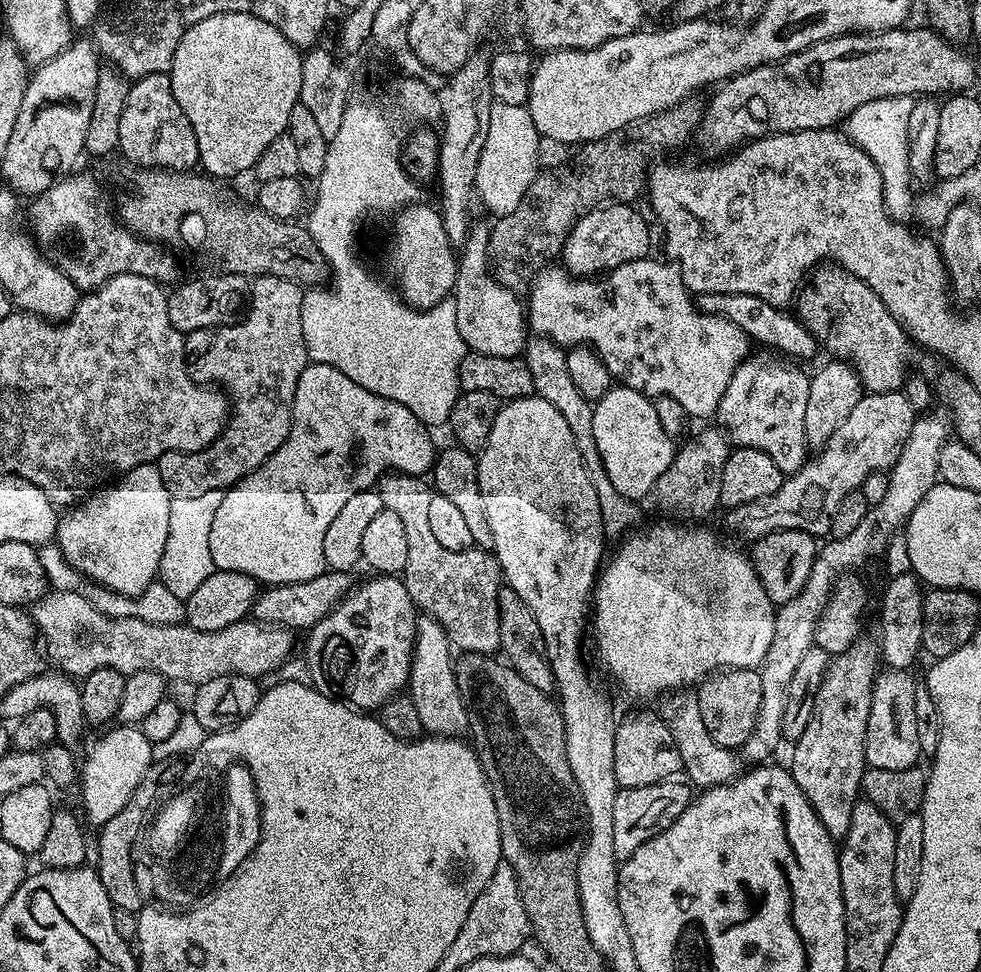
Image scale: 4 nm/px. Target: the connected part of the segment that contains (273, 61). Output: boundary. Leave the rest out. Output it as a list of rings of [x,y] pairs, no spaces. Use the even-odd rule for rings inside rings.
[[[214,14],[182,34],[172,59],[172,89],[182,114],[194,126],[199,167],[207,175],[228,178],[224,176],[251,173],[262,150],[287,133],[290,110],[300,103],[303,61],[301,49],[254,14]]]

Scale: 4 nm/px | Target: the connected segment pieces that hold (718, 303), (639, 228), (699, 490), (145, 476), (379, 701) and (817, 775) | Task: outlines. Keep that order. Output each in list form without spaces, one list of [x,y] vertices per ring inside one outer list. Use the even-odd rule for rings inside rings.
[[[701,292],[695,297],[694,303],[701,312],[711,316],[721,316],[734,326],[738,326],[747,334],[749,341],[765,344],[768,348],[777,348],[790,356],[797,356],[800,360],[808,360],[818,352],[816,339],[807,324],[797,318],[791,311],[776,308],[770,302],[758,298],[754,294],[710,294]]]
[[[605,202],[599,208],[591,208],[579,222],[570,230],[570,234],[564,243],[562,253],[562,264],[573,277],[592,278],[597,274],[607,273],[613,268],[622,266],[626,262],[643,260],[649,255],[652,248],[652,232],[648,229],[648,224],[644,221],[644,216],[640,212],[632,209],[633,205],[628,202]]]
[[[719,427],[704,428],[696,432],[685,444],[681,443],[676,450],[676,457],[666,466],[666,474],[658,478],[654,496],[669,512],[669,517],[680,522],[686,520],[704,520],[715,508],[721,507],[722,466],[726,466],[726,458],[730,451],[727,432]]]
[[[155,463],[139,464],[134,470],[123,473],[122,478],[91,493],[83,502],[69,507],[65,511],[68,513],[59,517],[55,543],[59,544],[69,563],[87,579],[89,576],[90,579],[105,584],[103,587],[109,592],[137,597],[146,590],[149,583],[157,579],[160,571],[172,499],[172,495],[164,488],[162,474],[156,469]]]
[[[376,574],[364,585],[353,587],[346,599],[333,608],[322,622],[307,633],[302,659],[308,666],[308,675],[317,692],[323,692],[356,710],[379,710],[392,697],[405,691],[410,666],[412,647],[416,641],[416,617],[418,609],[410,598],[403,579],[399,575]]]
[[[867,638],[857,640],[846,651],[831,657],[826,674],[818,686],[816,696],[812,699],[810,722],[806,722],[806,730],[802,730],[802,734],[791,745],[790,771],[794,782],[798,782],[798,788],[802,790],[802,794],[806,794],[814,814],[818,814],[822,826],[826,826],[826,830],[833,838],[843,838],[846,830],[850,830],[850,818],[854,814],[854,806],[862,796],[860,783],[866,771],[864,763],[866,726],[870,718],[874,682],[878,675],[876,663],[879,665],[881,660],[879,647],[873,641],[871,644]]]

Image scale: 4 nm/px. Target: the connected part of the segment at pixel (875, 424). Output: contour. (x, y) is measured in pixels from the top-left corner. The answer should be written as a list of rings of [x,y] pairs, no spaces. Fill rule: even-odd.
[[[903,391],[861,395],[858,406],[850,410],[842,426],[830,434],[823,448],[813,455],[816,456],[813,460],[812,457],[805,459],[804,465],[785,478],[774,494],[727,509],[723,513],[725,526],[732,532],[741,532],[748,542],[782,530],[798,530],[817,538],[827,537],[842,498],[863,489],[870,474],[891,469],[896,463],[917,415]]]

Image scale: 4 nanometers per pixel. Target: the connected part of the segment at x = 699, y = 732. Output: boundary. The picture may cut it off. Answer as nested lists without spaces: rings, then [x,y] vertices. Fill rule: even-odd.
[[[673,691],[665,695],[659,704],[658,715],[664,719],[666,726],[670,726],[670,734],[674,734],[674,744],[678,746],[683,775],[697,789],[703,790],[712,788],[716,784],[728,784],[741,775],[741,757],[731,748],[718,746],[718,742],[714,742],[714,738],[710,738],[710,734],[706,731],[702,714],[698,710],[698,698],[695,691]]]

